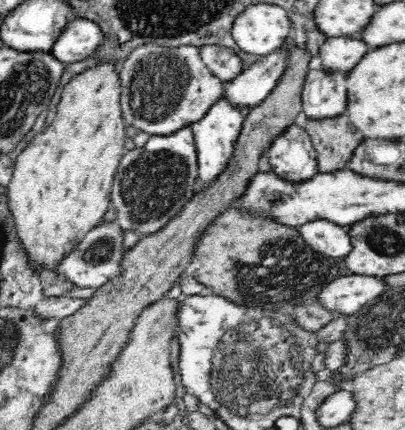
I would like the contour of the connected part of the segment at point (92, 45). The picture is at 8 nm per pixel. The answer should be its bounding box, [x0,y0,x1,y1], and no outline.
[50,17,107,64]

